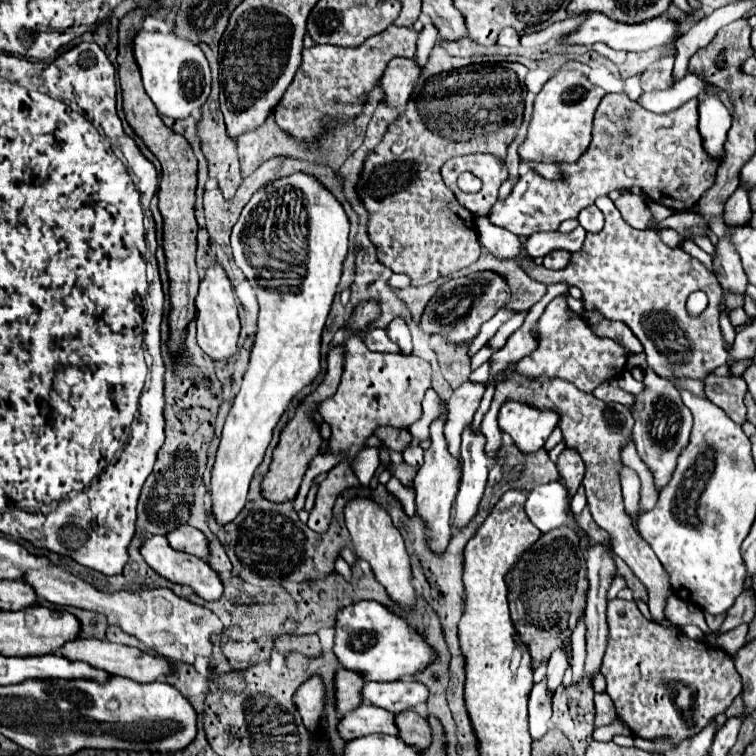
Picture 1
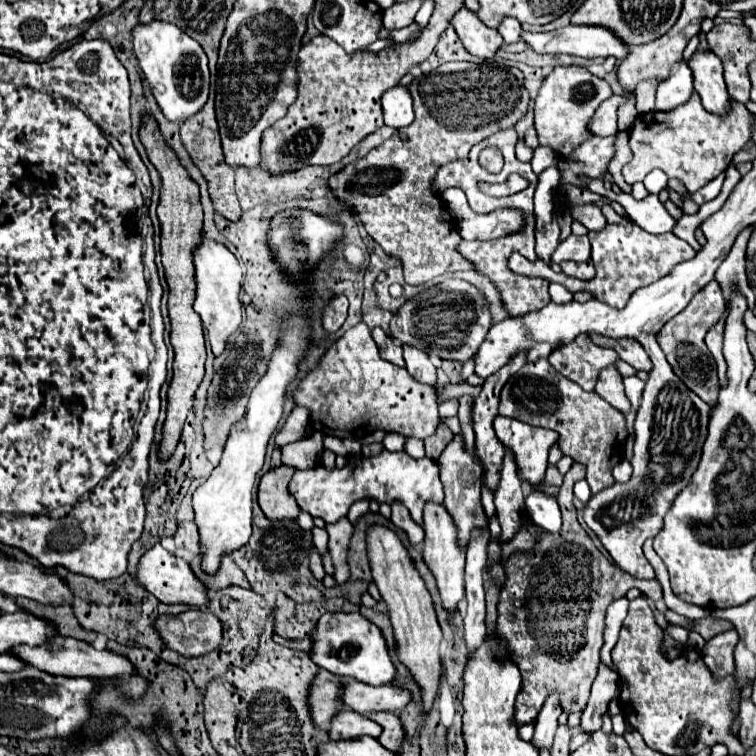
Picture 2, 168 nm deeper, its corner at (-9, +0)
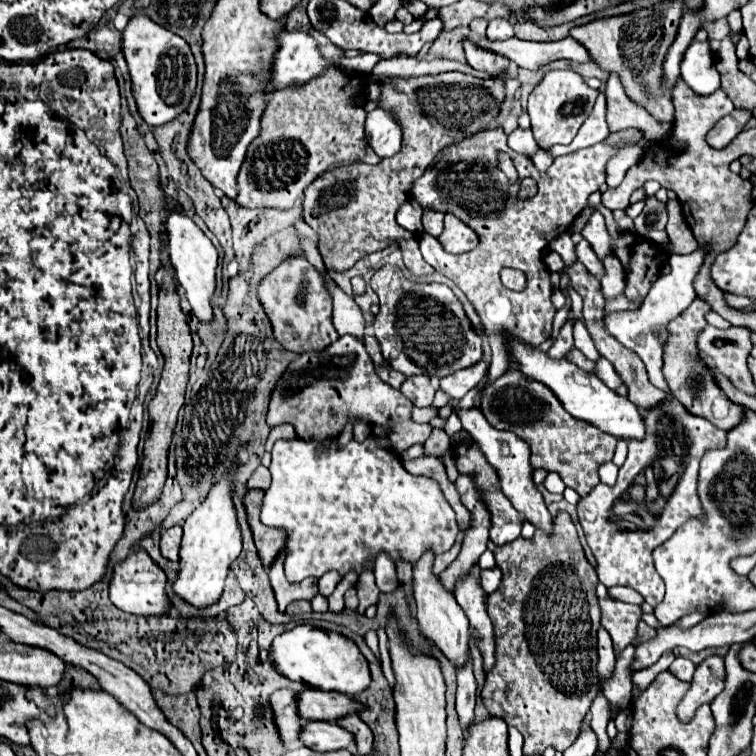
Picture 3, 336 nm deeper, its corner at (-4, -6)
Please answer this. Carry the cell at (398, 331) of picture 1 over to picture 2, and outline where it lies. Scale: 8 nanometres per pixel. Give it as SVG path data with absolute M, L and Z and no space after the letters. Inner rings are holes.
M403 346L403 356L405 356L405 364L407 364L409 374L417 382L429 384L429 386L437 384L437 368L431 364L431 360L425 352L421 352L419 348Z

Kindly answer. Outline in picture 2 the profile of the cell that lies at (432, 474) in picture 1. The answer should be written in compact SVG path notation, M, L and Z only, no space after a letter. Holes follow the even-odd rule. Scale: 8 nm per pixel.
M429 502L425 506L425 514L423 514L423 530L425 530L423 560L437 580L437 588L439 588L439 594L441 594L443 608L449 614L455 614L459 610L459 604L465 598L465 580L463 580L465 552L457 546L457 528L455 528L453 518L449 516L447 508L443 508L441 504Z

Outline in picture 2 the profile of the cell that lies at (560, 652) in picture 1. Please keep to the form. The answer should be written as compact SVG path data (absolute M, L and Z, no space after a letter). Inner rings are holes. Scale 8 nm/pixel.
M549 696L549 700L545 702L539 718L537 718L537 724L535 724L535 734L533 734L533 746L537 750L543 750L543 748L551 748L553 744L553 736L555 736L555 730L557 730L557 718L561 716L561 706L557 704L557 698L559 696Z

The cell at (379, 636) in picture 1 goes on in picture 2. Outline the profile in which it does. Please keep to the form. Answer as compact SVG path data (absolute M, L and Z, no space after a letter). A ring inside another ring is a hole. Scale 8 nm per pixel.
M323 614L311 632L311 656L319 668L325 668L341 678L355 678L359 682L381 686L389 684L395 676L385 638L377 626L373 626L361 614Z

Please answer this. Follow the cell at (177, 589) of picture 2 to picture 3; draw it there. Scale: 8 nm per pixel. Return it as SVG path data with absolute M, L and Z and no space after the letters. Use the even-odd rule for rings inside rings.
M146 550L130 554L124 562L116 564L114 576L110 580L110 598L112 604L128 614L166 614L172 608L172 602L166 594L166 572L148 556Z

